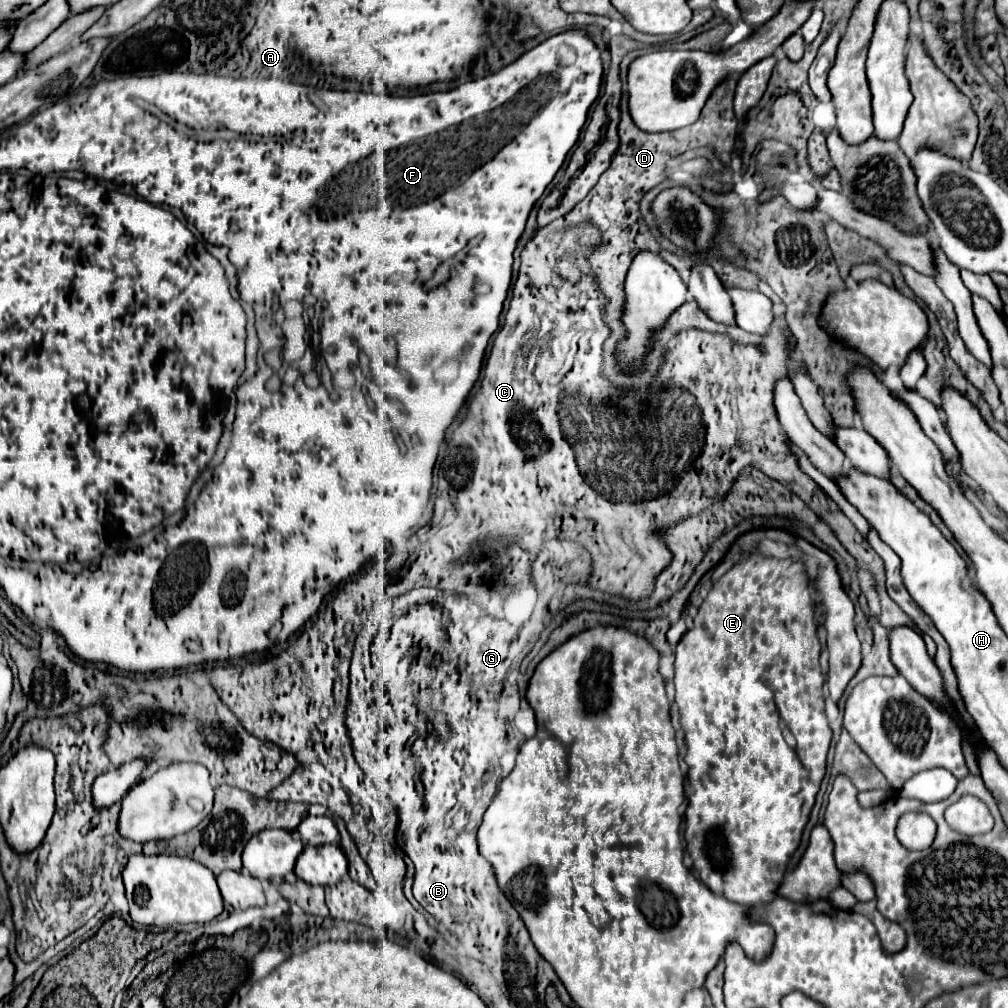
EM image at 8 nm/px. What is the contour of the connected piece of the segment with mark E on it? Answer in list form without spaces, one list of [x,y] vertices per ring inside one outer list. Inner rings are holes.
[[[747,556],[741,562],[735,562],[733,568],[729,568],[711,588],[711,592],[705,596],[697,616],[693,618],[693,626],[683,634],[683,638],[677,644],[677,660],[675,660],[675,702],[681,708],[681,724],[685,728],[685,740],[687,740],[687,754],[685,762],[689,766],[689,784],[693,786],[693,796],[689,798],[689,806],[685,812],[687,820],[687,830],[685,830],[685,842],[687,842],[687,852],[693,858],[693,868],[699,872],[699,878],[715,892],[721,894],[723,898],[743,904],[743,906],[759,906],[767,904],[775,898],[777,886],[785,874],[787,862],[795,848],[799,846],[801,832],[809,820],[810,813],[815,804],[816,795],[820,790],[821,782],[825,776],[825,758],[827,750],[831,744],[831,728],[825,716],[825,698],[823,698],[823,674],[819,666],[819,654],[821,654],[821,642],[817,638],[817,628],[815,628],[815,610],[813,610],[813,600],[809,592],[809,578],[805,574],[805,568],[801,562],[795,562],[791,558],[779,560],[771,556]],[[787,722],[789,730],[793,732],[797,746],[795,754],[787,746],[781,734],[781,724]]]

